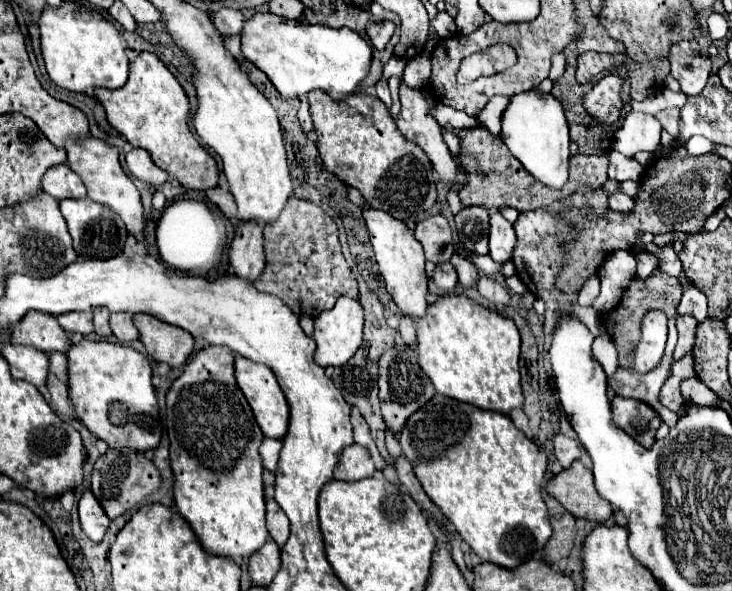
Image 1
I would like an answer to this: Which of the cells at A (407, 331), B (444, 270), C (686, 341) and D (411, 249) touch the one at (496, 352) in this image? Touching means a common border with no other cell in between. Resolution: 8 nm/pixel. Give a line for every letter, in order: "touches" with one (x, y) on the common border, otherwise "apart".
A: touches (416, 333)
B: touches (449, 292)
C: apart
D: touches (425, 311)

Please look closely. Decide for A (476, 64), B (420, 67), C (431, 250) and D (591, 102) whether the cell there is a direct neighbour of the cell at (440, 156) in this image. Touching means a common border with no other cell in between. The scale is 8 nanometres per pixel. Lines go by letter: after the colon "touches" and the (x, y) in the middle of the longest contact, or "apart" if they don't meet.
A: apart
B: touches (409, 85)
C: apart
D: apart

